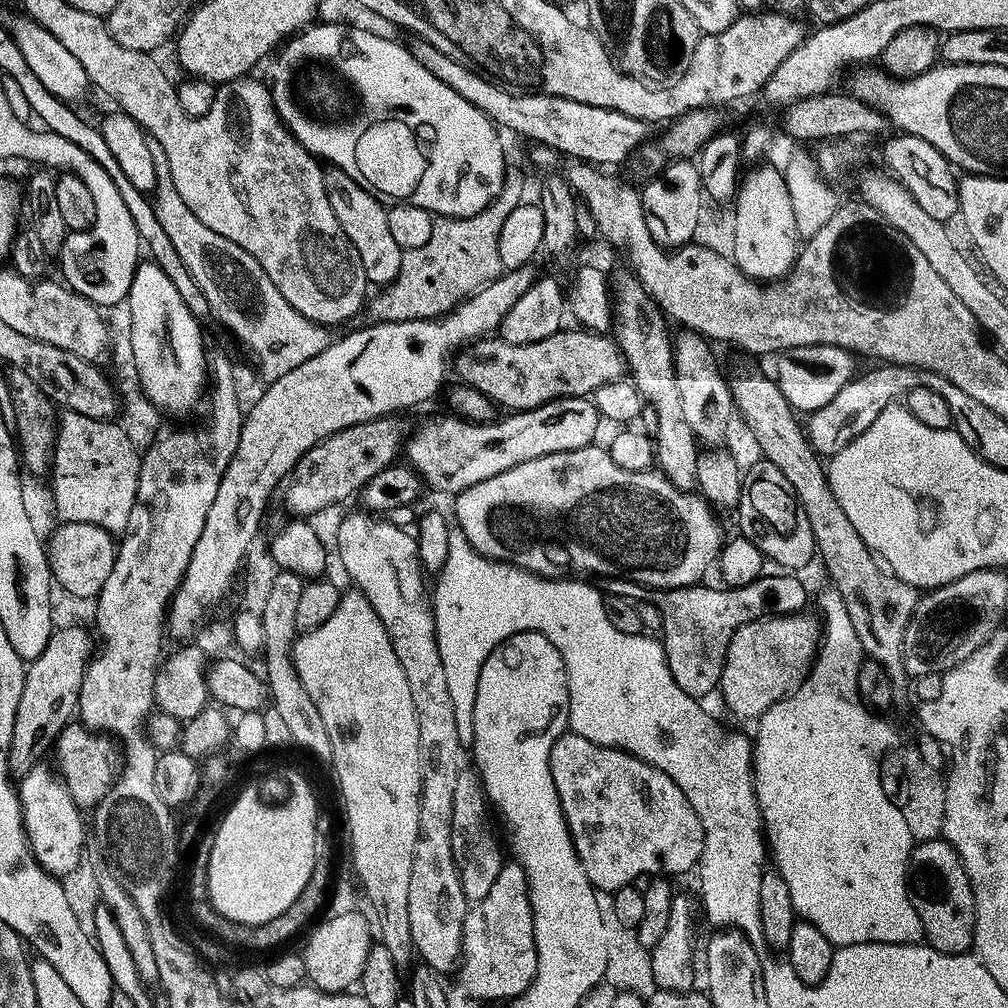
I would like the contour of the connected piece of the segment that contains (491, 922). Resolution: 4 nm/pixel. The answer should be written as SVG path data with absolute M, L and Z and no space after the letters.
M518 862L505 863L498 882L482 903L469 911L464 923L464 951L458 968L460 984L476 1000L509 1000L515 1002L528 995L534 978L538 975L538 946L534 938L534 914L528 897L528 879L524 867Z

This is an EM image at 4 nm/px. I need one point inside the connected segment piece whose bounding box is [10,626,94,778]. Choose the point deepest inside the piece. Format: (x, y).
(51, 696)

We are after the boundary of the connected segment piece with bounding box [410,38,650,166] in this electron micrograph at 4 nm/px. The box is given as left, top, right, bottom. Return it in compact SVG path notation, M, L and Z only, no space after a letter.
M416 38L413 41L413 44L410 44L413 58L422 66L426 66L426 70L430 70L434 78L450 86L450 90L466 98L466 102L481 108L488 115L488 119L501 129L509 128L510 131L517 132L528 140L536 140L532 142L552 148L561 157L573 156L571 158L573 161L593 166L624 164L649 143L649 125L638 118L630 118L626 114L618 114L614 110L598 106L586 106L582 102L566 98L517 94L473 70L467 63L453 58L449 53L437 48L435 43L424 38Z

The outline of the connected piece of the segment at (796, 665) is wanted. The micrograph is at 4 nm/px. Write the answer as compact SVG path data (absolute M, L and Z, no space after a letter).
M775 614L742 626L730 642L719 691L724 692L724 704L740 720L759 721L775 704L792 695L807 680L816 662L822 643L822 624L809 614L777 616Z

